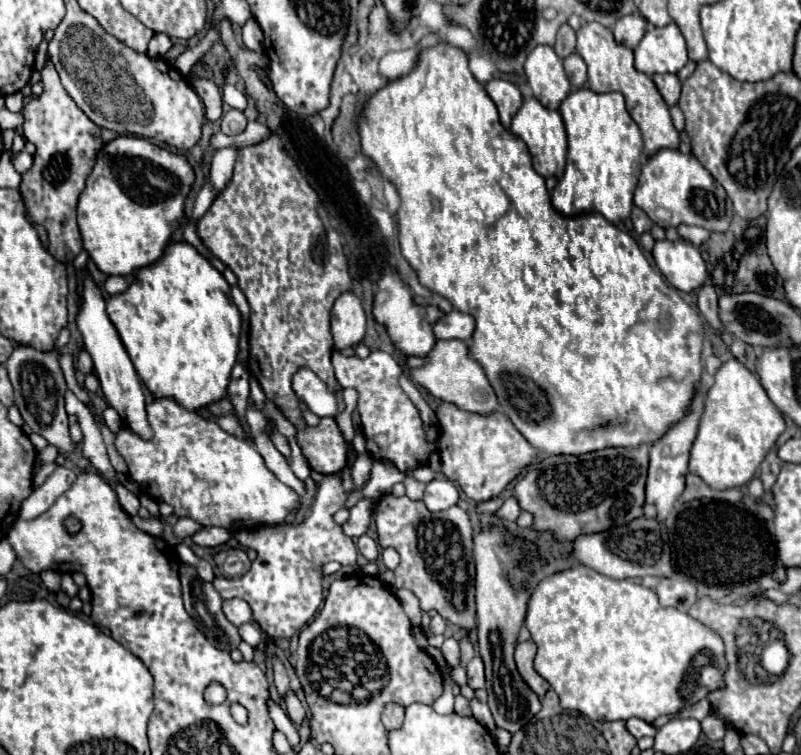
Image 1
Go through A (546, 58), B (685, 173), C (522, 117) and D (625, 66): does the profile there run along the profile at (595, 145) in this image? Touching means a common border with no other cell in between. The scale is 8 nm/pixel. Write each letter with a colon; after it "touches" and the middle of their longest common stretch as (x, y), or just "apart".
A: touches (564, 98)
B: touches (637, 183)
C: touches (567, 142)
D: touches (626, 109)

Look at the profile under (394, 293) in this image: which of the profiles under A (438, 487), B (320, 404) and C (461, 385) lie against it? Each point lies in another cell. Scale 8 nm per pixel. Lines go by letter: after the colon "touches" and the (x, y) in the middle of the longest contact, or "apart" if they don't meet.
A: apart
B: apart
C: touches (423, 355)

